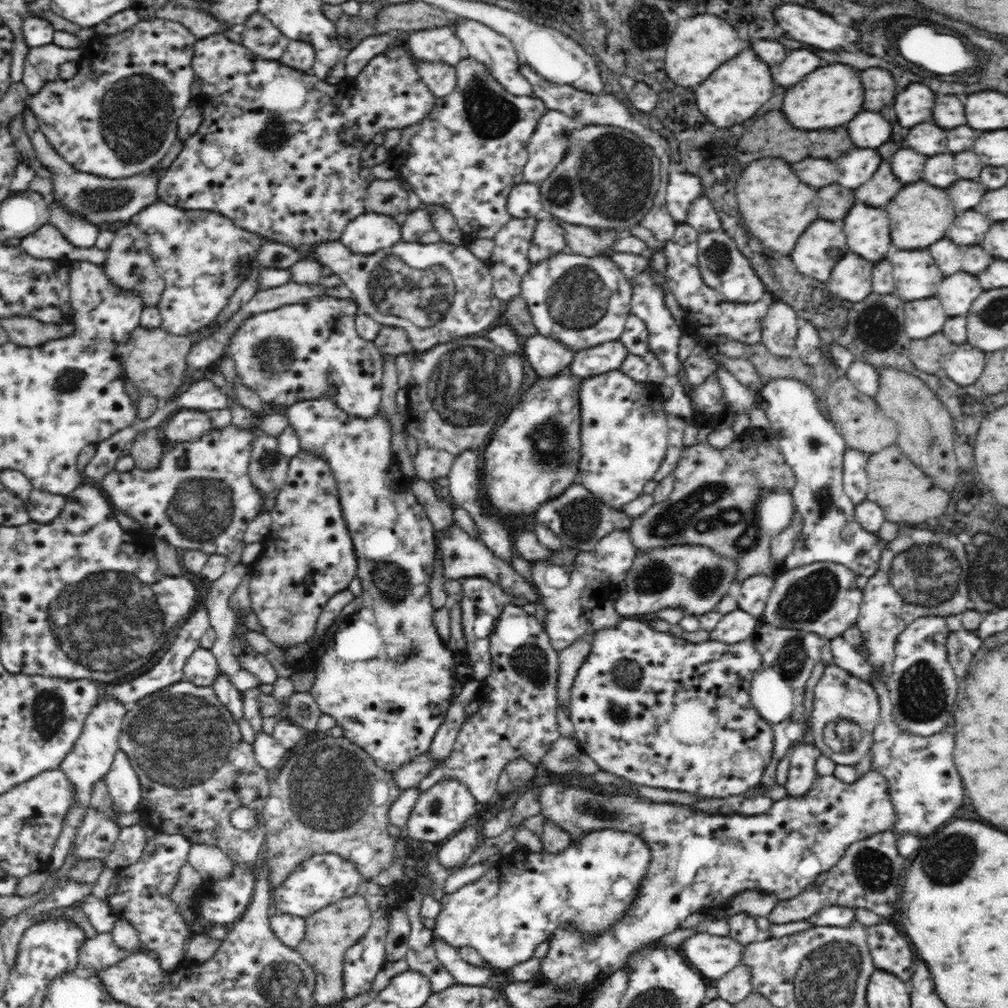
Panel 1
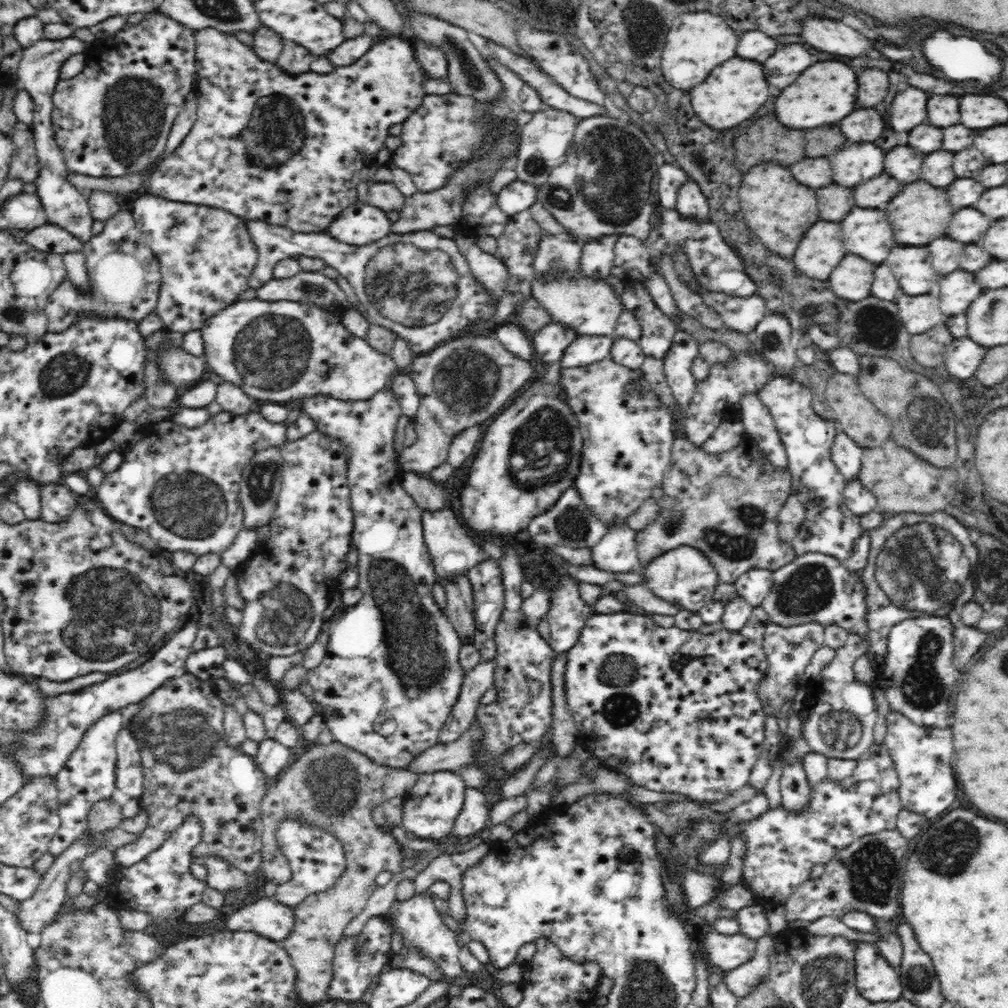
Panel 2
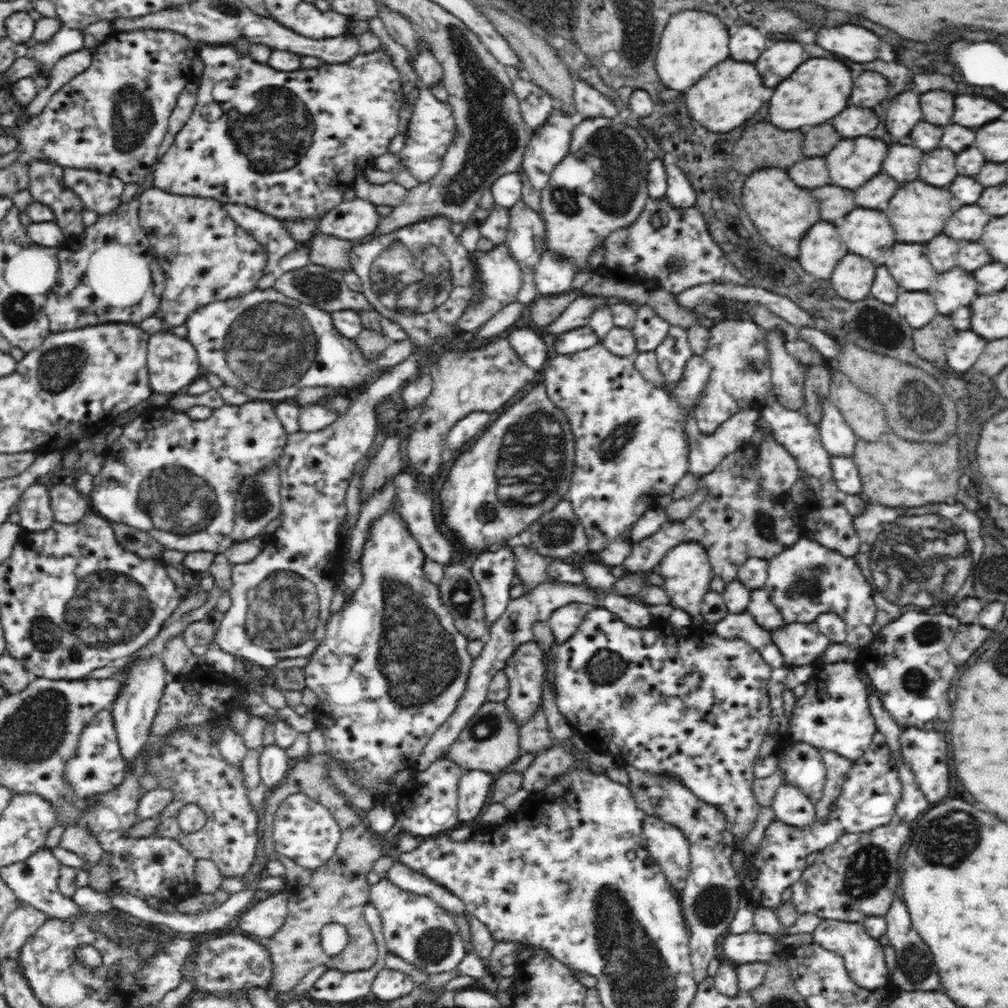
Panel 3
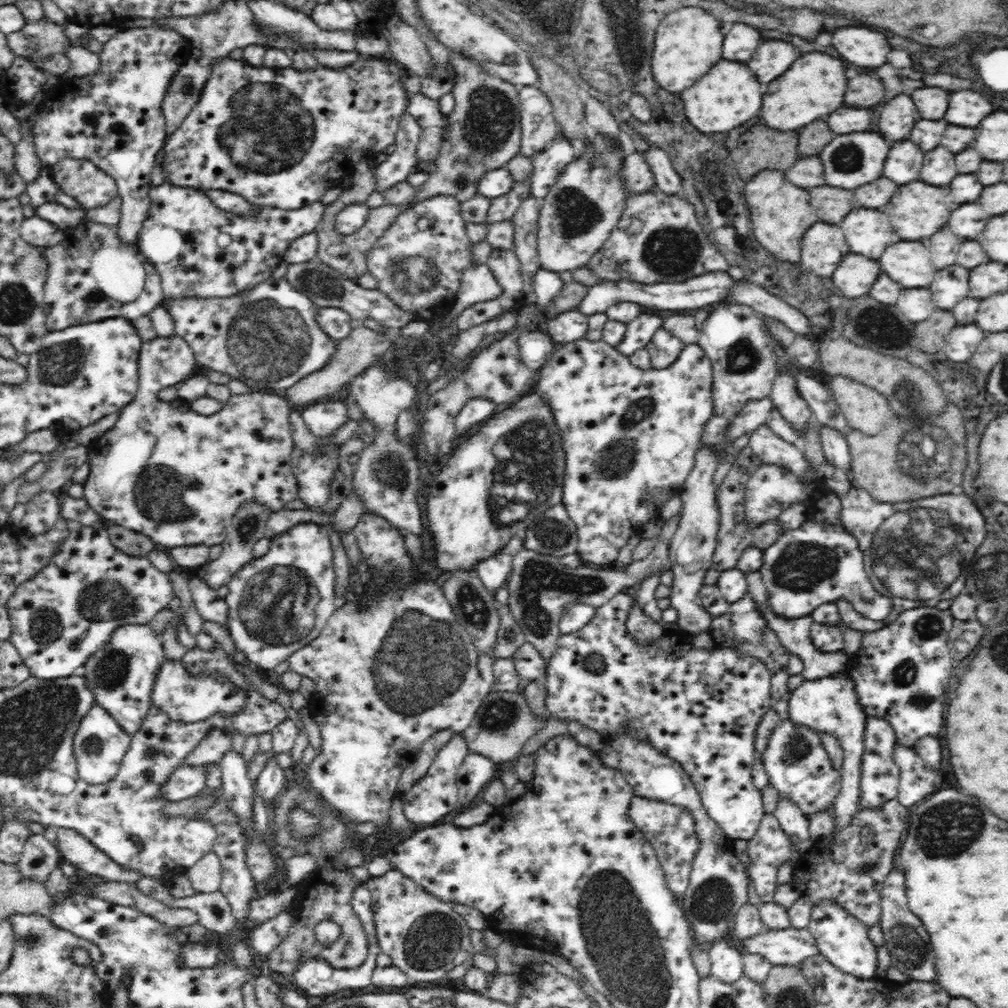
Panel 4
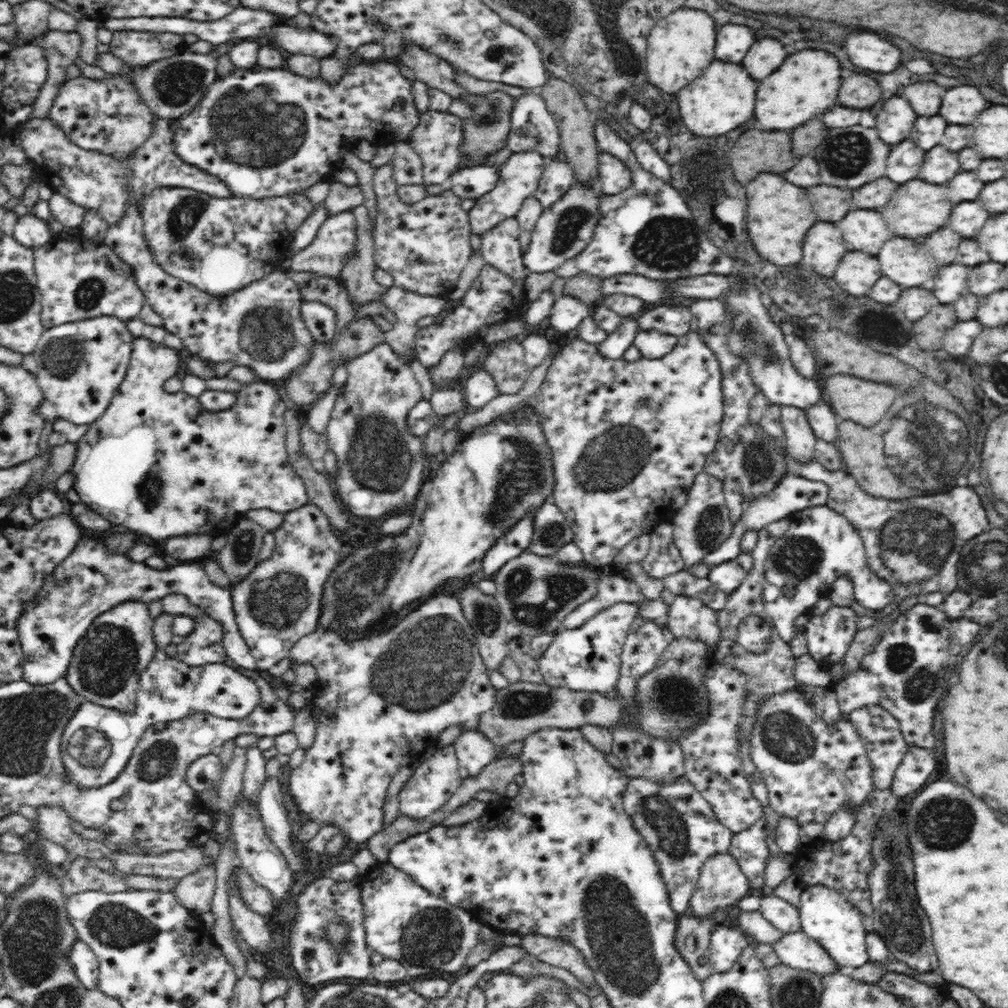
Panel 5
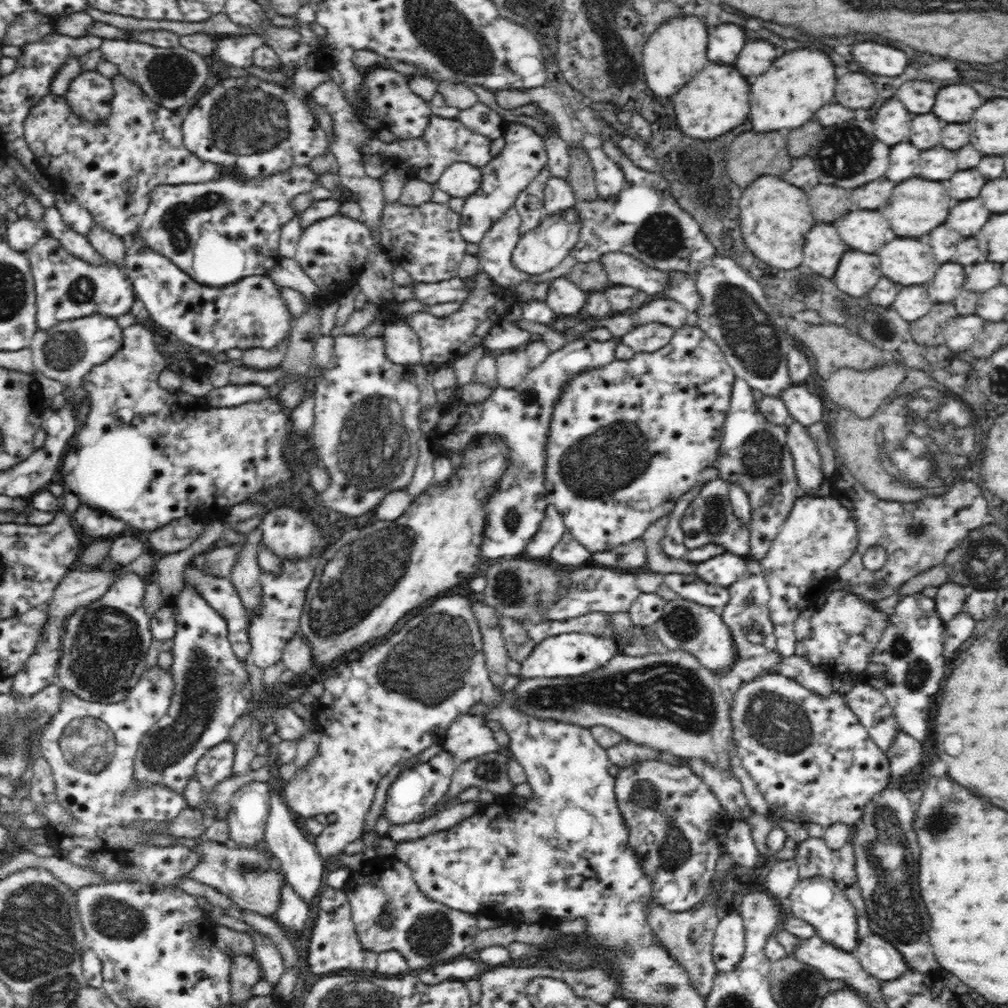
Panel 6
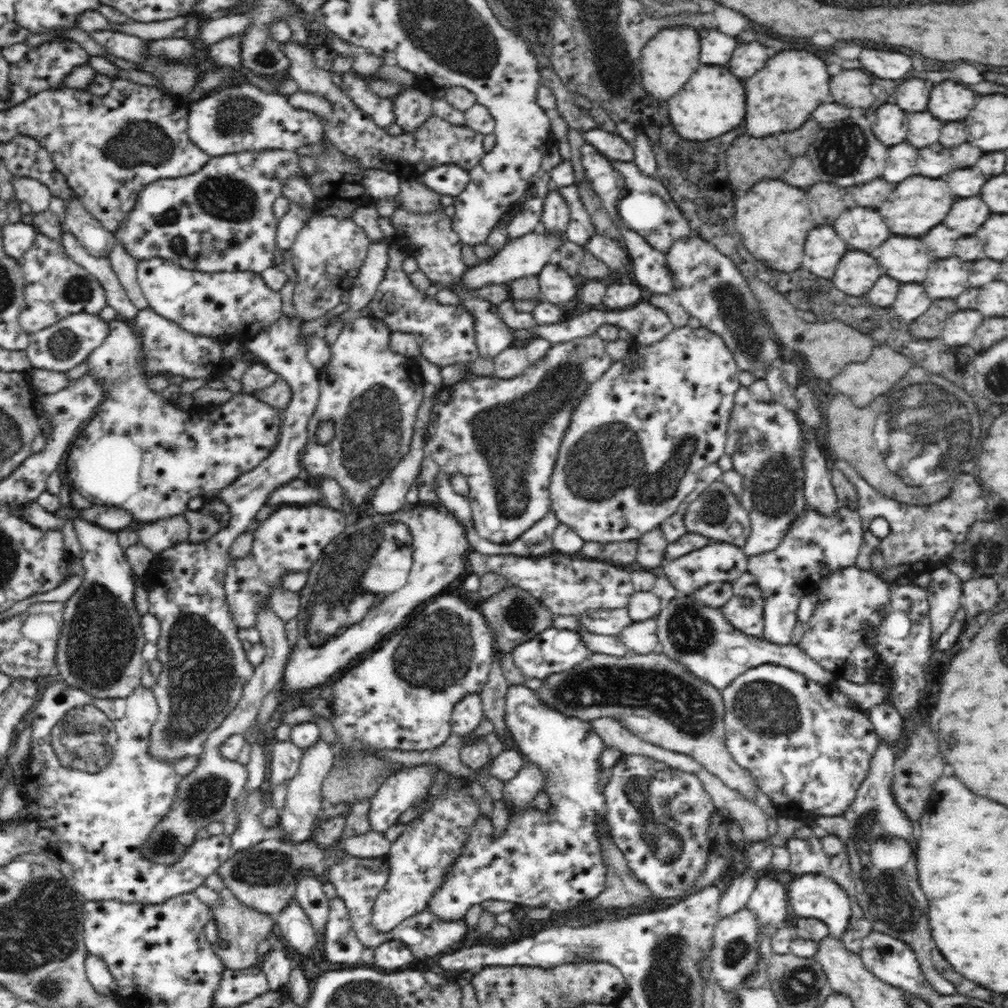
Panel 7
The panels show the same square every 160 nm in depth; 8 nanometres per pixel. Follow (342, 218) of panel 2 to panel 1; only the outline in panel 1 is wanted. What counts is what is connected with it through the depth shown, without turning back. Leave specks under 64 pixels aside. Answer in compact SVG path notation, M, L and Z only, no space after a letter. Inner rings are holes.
M362 212L345 225L341 243L353 253L373 255L382 251L387 254L401 240L401 225L391 216L380 213Z

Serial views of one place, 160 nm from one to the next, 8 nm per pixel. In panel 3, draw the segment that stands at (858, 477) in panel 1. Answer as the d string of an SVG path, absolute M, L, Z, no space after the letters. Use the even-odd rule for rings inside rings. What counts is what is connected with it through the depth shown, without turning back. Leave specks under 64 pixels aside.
M830 398L826 402L822 402L824 416L822 416L822 422L818 424L821 441L830 458L852 459L858 438L844 420L843 413L839 411L838 407L834 408L834 405L830 402Z

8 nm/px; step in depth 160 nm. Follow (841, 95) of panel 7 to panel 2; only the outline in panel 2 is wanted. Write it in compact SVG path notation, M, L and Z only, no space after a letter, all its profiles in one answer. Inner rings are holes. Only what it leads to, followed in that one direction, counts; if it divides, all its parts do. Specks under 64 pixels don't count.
M868 68L858 72L858 100L856 100L856 108L872 108L876 104L880 104L886 98L888 92L888 76L882 70L876 68Z

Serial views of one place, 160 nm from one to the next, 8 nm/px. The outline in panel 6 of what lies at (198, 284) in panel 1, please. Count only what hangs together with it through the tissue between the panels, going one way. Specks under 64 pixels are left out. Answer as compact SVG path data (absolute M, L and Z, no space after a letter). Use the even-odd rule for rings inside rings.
M300 165L283 170L280 174L267 174L260 178L244 177L234 167L228 170L222 168L221 176L216 181L160 185L149 196L148 208L141 218L136 235L145 246L169 258L182 272L201 285L218 288L234 284L247 276L268 275L280 261L282 227L299 214L292 207L292 200L302 192L315 195L324 192L318 182L318 176L310 168Z

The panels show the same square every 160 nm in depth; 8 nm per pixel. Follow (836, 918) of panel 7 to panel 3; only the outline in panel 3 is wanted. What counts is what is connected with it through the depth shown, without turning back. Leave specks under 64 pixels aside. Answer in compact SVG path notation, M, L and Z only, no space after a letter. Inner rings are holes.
M822 919L813 932L813 942L818 943L826 950L838 954L844 959L845 968L848 970L852 981L859 987L869 992L878 991L891 986L890 971L885 961L883 946L879 939L871 937L862 923L852 921L839 921L836 919Z

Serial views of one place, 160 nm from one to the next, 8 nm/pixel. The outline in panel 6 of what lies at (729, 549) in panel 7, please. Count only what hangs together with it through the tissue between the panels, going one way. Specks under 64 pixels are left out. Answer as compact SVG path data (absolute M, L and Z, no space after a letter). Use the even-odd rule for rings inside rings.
M722 553L712 560L701 561L694 564L694 572L697 578L704 582L729 588L749 569L748 560L731 553Z

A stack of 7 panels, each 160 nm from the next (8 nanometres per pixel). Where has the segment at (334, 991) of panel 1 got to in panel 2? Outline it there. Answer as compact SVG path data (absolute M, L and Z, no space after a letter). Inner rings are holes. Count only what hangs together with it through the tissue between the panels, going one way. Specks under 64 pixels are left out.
M336 741L314 745L286 767L278 780L267 787L260 805L263 844L261 868L266 882L279 885L288 882L292 876L289 860L275 839L278 824L287 815L298 815L308 825L330 830L342 843L347 862L347 869L332 888L313 894L293 909L295 929L285 941L278 942L292 959L300 998L306 1004L318 1005L323 1003L324 998L328 999L334 976L334 946L344 938L345 928L362 912L382 875L398 874L406 869L402 865L402 846L394 841L390 831L374 823L372 811L394 796L405 797L418 781L418 776L406 768L376 764L365 754Z

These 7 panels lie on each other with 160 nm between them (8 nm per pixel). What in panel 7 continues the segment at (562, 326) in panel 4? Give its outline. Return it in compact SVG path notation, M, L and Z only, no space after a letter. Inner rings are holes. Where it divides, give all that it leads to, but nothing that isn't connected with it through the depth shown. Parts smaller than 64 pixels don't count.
M548 263L539 274L539 292L541 301L564 306L578 297L578 288L572 276L558 265Z

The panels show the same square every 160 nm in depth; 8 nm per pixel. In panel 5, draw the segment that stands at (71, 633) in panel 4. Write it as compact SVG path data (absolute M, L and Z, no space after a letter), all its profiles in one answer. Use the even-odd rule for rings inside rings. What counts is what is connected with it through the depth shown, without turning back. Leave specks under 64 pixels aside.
M81 537L68 559L48 576L40 600L23 612L15 622L19 644L22 647L23 679L39 687L62 678L68 672L77 642L89 630L93 620L123 602L142 602L147 605L153 600L162 600L166 595L182 594L194 606L223 627L222 646L228 657L238 666L257 671L256 659L239 632L232 604L230 587L218 587L209 579L204 566L199 562L180 563L168 570L154 570L146 562L136 563L127 554L114 554L106 542Z

